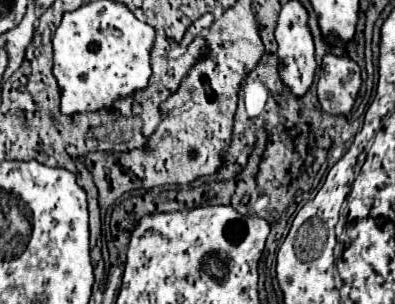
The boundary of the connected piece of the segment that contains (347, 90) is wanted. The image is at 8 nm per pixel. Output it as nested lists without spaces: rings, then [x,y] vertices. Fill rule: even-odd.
[[[325,54],[317,84],[321,108],[327,114],[349,114],[361,88],[361,68],[349,56]]]

